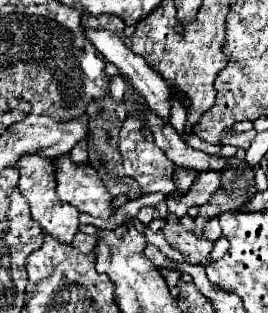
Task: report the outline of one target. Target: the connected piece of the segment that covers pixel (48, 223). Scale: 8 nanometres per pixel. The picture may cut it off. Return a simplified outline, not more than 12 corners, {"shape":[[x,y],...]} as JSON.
{"shape":[[22,156],[20,190],[32,218],[62,244],[78,210],[58,200],[50,158]]}

